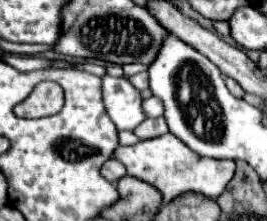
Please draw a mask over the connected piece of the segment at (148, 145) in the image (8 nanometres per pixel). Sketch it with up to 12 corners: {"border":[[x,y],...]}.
{"border":[[173,134],[113,156],[169,202],[217,198],[233,160],[203,158]]}

